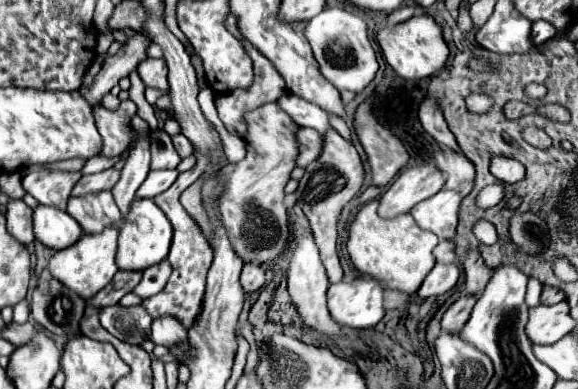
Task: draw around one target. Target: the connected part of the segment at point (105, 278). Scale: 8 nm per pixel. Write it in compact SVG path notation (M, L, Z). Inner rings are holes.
M106 229L98 235L82 235L78 243L56 251L52 255L52 259L48 261L48 271L54 279L58 279L64 287L68 287L70 291L74 291L78 297L82 299L90 299L94 297L100 289L104 289L114 273L118 271L116 267L116 249L118 249L118 229Z

